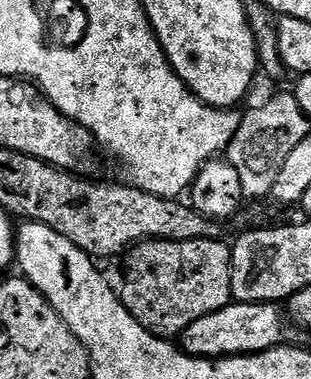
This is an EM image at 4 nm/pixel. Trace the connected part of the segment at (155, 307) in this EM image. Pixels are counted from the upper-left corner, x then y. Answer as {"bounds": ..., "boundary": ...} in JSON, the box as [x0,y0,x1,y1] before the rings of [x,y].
{"bounds":[122,239,233,337],"boundary":[[[148,239],[145,243],[138,243],[135,247],[127,252],[126,260],[128,264],[124,267],[124,275],[128,278],[128,287],[132,291],[123,292],[122,298],[128,307],[129,313],[138,320],[142,326],[153,331],[161,337],[180,337],[183,336],[184,330],[190,325],[194,325],[194,321],[198,321],[198,317],[206,317],[210,313],[214,313],[218,309],[228,306],[233,302],[232,298],[232,248],[226,242],[220,239],[195,239],[194,241],[174,241],[173,239]]]}

